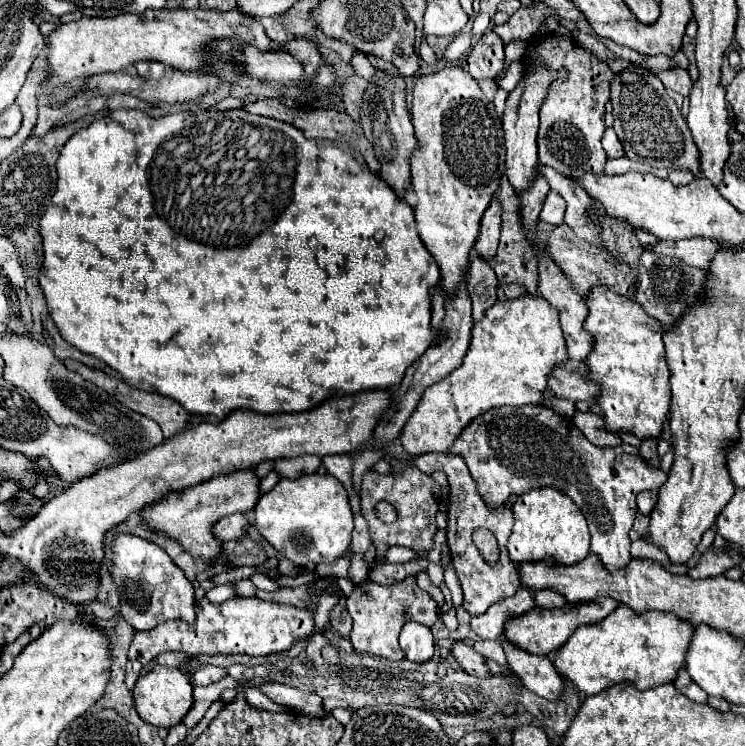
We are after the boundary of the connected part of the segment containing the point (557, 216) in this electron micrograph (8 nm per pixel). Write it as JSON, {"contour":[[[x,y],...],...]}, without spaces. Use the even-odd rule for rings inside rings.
{"contour":[[[549,192],[539,218],[549,224],[563,224],[563,216],[565,216],[565,200],[561,200],[557,192]]]}

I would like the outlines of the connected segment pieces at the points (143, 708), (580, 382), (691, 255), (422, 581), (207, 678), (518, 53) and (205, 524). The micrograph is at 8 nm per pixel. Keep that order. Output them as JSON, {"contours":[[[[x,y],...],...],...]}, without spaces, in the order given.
{"contours":[[[[153,666],[151,672],[143,674],[135,688],[133,688],[133,702],[137,708],[137,714],[157,726],[157,728],[171,728],[177,726],[183,716],[187,714],[187,710],[193,706],[193,686],[189,682],[189,678],[179,670],[179,668],[169,668],[169,666]]],[[[565,360],[553,368],[547,380],[547,388],[563,400],[571,402],[593,402],[597,396],[597,384],[591,384],[585,380],[587,368],[583,362],[577,360]]],[[[677,240],[677,242],[657,242],[653,246],[643,246],[643,250],[651,250],[659,256],[673,256],[681,262],[695,266],[695,268],[709,268],[709,262],[719,250],[719,244],[715,240]]],[[[422,571],[416,575],[417,585],[426,592],[429,592],[431,596],[433,596],[433,600],[439,604],[439,608],[445,604],[445,598],[443,598],[443,594],[441,594],[441,590],[432,583],[429,576],[426,572]]],[[[201,664],[193,672],[193,684],[195,686],[209,686],[209,684],[221,680],[223,676],[227,676],[227,670],[225,668],[211,666],[211,664]]],[[[522,40],[511,42],[505,46],[504,49],[505,64],[503,72],[501,72],[501,74],[499,74],[497,78],[493,79],[496,83],[499,81],[499,79],[501,79],[504,76],[504,74],[506,73],[508,67],[512,62],[519,61],[524,58],[526,47],[527,47],[527,41],[522,41]]],[[[243,468],[241,472],[215,476],[207,482],[201,482],[183,492],[171,492],[161,502],[155,502],[153,506],[147,506],[145,510],[141,510],[139,516],[151,528],[175,538],[193,558],[215,560],[221,554],[221,542],[213,540],[211,526],[229,514],[253,510],[257,500],[261,498],[259,482],[261,480],[253,468]]]]}

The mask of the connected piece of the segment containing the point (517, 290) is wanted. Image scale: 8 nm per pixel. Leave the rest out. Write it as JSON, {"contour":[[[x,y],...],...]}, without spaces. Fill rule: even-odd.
{"contour":[[[511,284],[511,286],[499,286],[497,288],[497,298],[499,300],[513,300],[513,298],[519,298],[525,294],[525,289],[517,284]]]}

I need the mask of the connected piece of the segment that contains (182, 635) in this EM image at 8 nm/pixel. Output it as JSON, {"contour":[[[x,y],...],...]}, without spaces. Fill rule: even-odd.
{"contour":[[[207,598],[195,602],[197,622],[187,624],[181,620],[159,624],[147,632],[137,632],[131,646],[129,658],[149,664],[161,652],[177,650],[191,656],[197,654],[247,654],[247,656],[269,656],[275,652],[289,650],[295,642],[309,640],[313,636],[313,614],[285,604],[265,602],[259,598],[231,598],[223,604],[211,604]]]}

